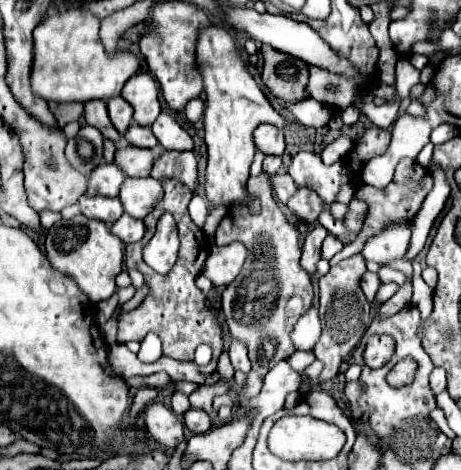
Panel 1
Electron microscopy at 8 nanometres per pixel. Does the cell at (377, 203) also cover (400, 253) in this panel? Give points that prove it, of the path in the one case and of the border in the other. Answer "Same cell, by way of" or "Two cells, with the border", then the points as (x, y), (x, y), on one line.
Two cells, with the border (361, 254), (366, 241), (370, 237), (381, 233), (389, 224), (399, 223), (411, 226)

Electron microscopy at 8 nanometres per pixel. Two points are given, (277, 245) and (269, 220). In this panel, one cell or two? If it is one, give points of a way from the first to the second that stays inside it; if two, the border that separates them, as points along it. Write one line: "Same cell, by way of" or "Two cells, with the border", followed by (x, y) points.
Same cell, by way of (276, 233)

